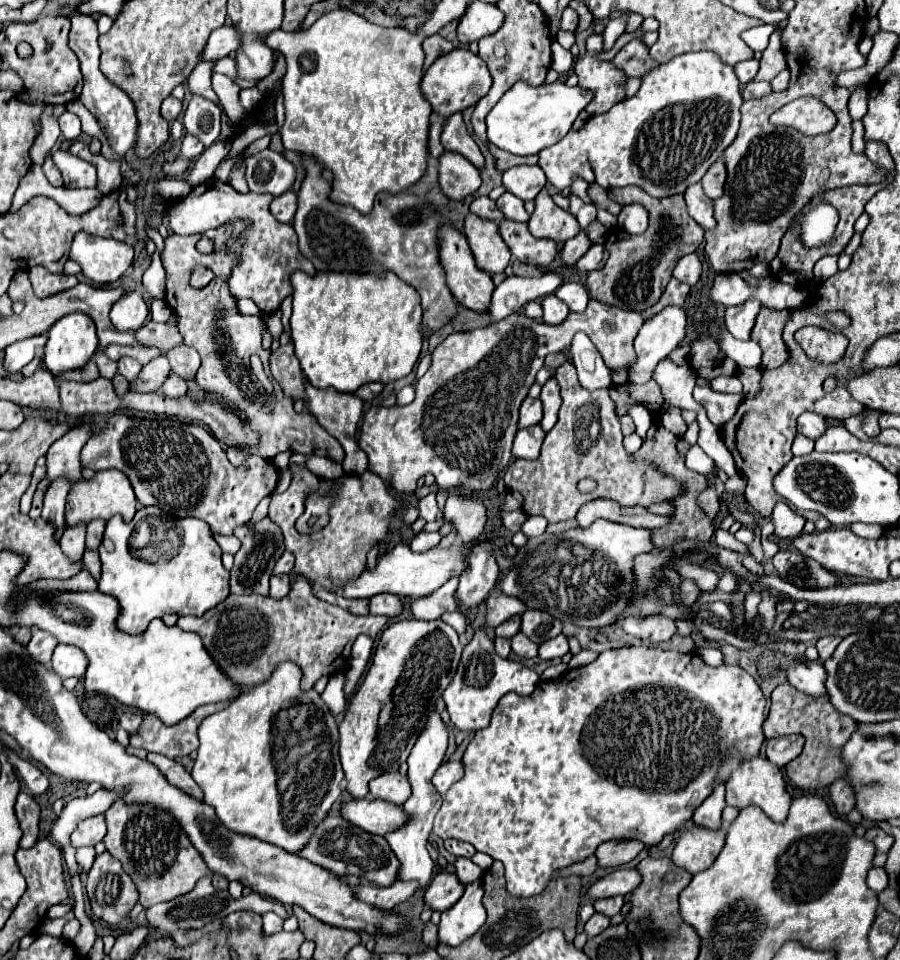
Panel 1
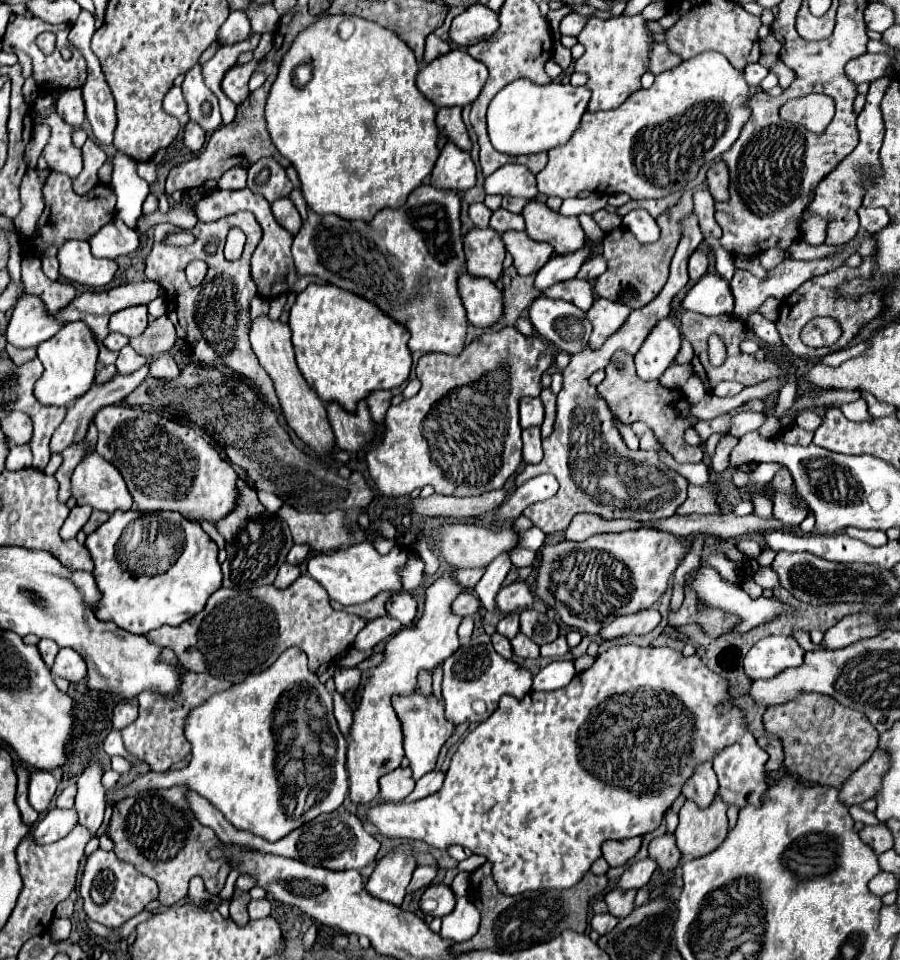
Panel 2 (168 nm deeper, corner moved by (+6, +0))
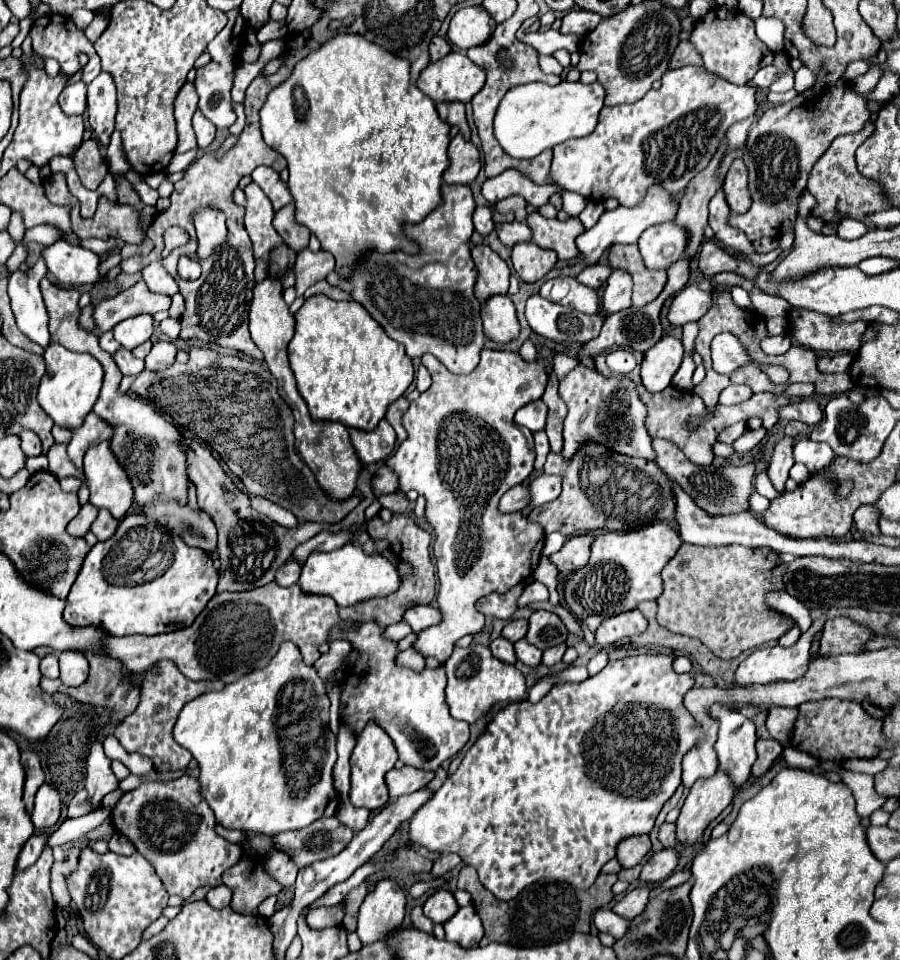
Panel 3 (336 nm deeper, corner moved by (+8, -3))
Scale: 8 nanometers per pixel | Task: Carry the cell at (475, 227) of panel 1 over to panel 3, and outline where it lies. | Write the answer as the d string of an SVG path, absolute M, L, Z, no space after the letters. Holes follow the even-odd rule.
M479 243L471 247L473 263L479 271L475 281L475 297L479 301L491 297L491 295L505 295L509 289L509 267L507 263L491 251L487 243Z

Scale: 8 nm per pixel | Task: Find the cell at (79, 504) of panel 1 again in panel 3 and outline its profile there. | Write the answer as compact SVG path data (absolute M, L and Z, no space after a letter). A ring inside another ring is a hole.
M107 441L91 447L85 453L83 471L91 491L89 503L93 503L97 509L105 507L115 519L121 519L133 503L133 491L127 473L111 455Z

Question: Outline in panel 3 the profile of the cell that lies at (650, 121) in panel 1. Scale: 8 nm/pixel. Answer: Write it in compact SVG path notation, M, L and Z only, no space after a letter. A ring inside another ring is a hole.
M683 67L669 69L661 77L661 87L651 89L643 99L633 105L619 107L603 107L599 113L597 127L591 135L581 139L569 139L567 143L559 143L553 149L553 165L549 173L549 181L567 191L579 193L585 199L605 201L607 197L615 197L623 207L639 205L649 187L661 185L669 195L679 193L687 187L687 183L703 171L711 157L717 153L721 141L725 139L725 131L751 115L755 115L755 87L753 85L733 85L721 79L715 73L709 73L705 67Z

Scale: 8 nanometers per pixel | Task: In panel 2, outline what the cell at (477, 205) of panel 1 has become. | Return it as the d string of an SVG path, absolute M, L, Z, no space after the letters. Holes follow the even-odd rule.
M471 204L469 206L469 218L473 220L473 224L477 228L487 228L489 218L491 218L491 210L485 204Z

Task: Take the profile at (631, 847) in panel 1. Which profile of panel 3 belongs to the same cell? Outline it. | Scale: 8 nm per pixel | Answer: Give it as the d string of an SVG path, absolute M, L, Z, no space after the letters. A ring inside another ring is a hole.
M639 835L639 837L627 837L617 845L617 861L627 869L635 867L637 863L643 861L647 851L651 849L649 835Z

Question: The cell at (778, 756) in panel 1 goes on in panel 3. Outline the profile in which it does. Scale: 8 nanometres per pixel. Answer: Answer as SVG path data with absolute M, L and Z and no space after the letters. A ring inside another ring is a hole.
M759 739L757 741L757 761L755 761L755 767L753 767L753 777L761 777L769 771L769 767L773 765L773 761L781 755L783 747L779 741L775 739Z

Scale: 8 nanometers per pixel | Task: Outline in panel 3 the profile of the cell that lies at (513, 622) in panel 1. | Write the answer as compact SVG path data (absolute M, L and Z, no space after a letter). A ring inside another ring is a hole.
M513 619L503 627L503 637L509 639L511 643L523 639L527 633L527 619Z

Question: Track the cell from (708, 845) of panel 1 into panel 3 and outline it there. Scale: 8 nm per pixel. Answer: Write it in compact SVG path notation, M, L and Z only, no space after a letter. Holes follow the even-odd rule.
M717 771L711 779L695 783L681 807L677 819L677 841L683 845L695 845L705 829L731 805L733 799L731 779Z

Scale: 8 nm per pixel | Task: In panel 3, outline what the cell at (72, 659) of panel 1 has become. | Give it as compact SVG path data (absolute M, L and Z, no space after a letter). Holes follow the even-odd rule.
M61 651L59 653L59 673L61 681L67 687L79 687L89 673L89 661L83 653Z

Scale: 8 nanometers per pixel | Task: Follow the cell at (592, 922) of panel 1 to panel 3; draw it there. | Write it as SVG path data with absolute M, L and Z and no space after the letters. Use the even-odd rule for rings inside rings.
M599 909L599 911L595 913L593 921L595 921L595 927L597 927L599 931L609 933L609 935L613 935L615 939L619 939L619 937L625 935L627 923L629 923L627 919L615 915L611 909Z

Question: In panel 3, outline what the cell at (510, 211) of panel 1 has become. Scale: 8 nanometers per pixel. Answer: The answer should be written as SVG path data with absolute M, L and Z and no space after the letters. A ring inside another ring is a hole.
M517 221L497 223L495 233L499 241L507 247L513 247L515 243L521 243L521 241L531 241L531 229L525 223L517 223Z

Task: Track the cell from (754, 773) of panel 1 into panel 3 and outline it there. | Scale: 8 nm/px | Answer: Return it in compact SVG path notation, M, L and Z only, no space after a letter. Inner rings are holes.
M723 705L711 707L711 715L719 719L719 739L715 743L719 769L741 789L751 777L751 767L757 759L755 723Z

